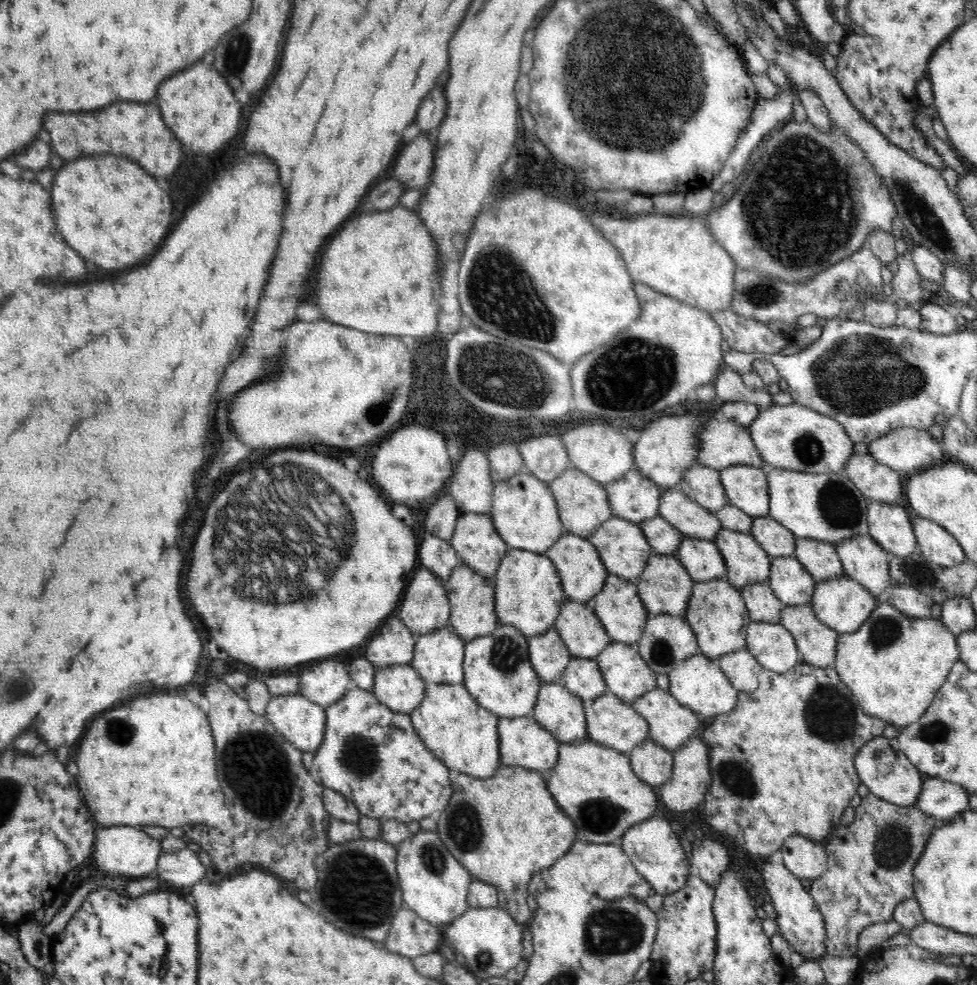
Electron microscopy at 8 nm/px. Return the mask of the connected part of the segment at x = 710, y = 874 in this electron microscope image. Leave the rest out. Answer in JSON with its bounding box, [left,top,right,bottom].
[691,838,730,888]

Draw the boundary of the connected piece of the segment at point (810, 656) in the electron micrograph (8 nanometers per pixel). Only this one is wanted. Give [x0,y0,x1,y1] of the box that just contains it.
[780,604,839,668]

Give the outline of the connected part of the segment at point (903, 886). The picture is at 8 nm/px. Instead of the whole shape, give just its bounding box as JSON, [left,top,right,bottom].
[807,793,939,958]

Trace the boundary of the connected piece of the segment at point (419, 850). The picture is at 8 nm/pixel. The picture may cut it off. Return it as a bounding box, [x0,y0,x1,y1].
[396,830,473,926]

